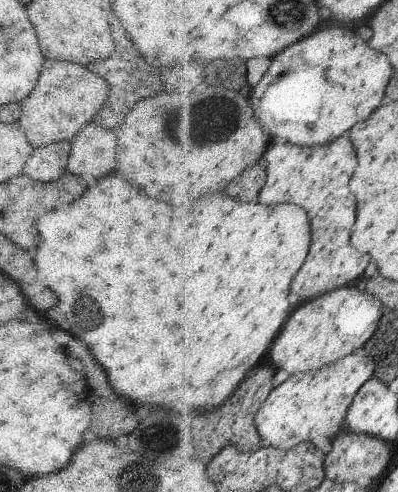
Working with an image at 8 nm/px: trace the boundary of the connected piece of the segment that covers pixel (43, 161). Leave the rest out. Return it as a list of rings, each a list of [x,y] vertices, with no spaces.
[[[67,140],[42,145],[30,154],[22,174],[45,183],[58,180],[66,171],[70,151],[71,141]]]

